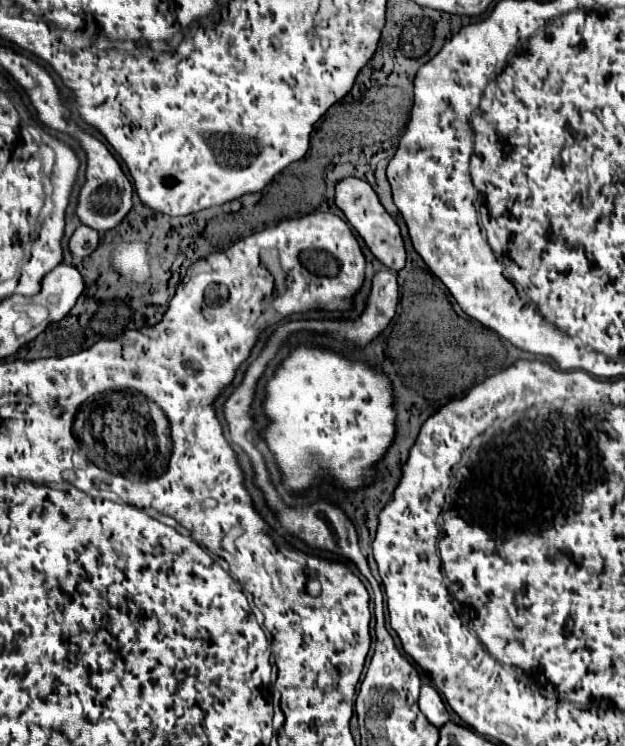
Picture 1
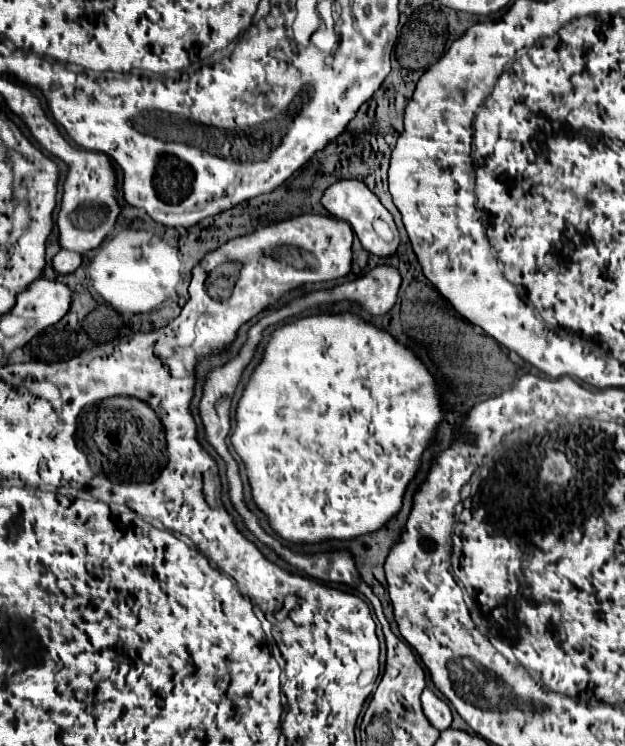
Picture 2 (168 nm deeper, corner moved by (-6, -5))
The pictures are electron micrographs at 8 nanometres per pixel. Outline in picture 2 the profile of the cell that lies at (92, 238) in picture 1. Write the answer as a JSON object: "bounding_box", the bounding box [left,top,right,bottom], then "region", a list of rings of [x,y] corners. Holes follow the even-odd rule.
{"bounding_box":[53,250,83,274],"region":[[[59,250],[57,256],[53,258],[53,268],[59,274],[71,274],[83,264],[83,254],[81,252],[69,252],[69,250]]]}

